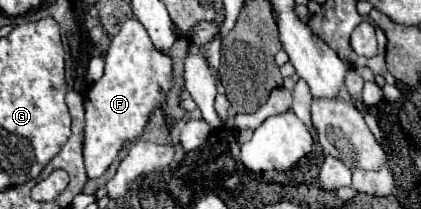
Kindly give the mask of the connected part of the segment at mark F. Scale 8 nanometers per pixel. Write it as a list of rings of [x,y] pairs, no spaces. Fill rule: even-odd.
[[[127,20],[121,26],[119,34],[111,40],[103,78],[87,92],[89,106],[85,106],[87,122],[83,156],[89,178],[99,178],[117,158],[123,144],[143,134],[151,110],[155,106],[161,106],[163,92],[171,88],[171,72],[171,58],[155,50],[143,24],[139,20]]]

